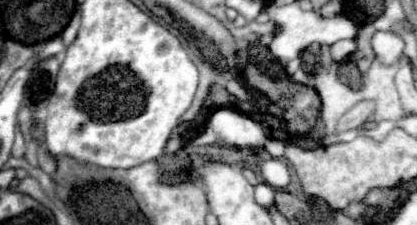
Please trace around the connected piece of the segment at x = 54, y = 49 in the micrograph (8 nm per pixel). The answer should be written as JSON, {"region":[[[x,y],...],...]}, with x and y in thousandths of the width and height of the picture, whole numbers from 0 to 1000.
{"region":[[[127,164],[127,173],[118,173],[118,182],[108,191],[108,209],[89,236],[89,262],[98,271],[98,262],[113,262],[113,253],[132,253],[132,244],[141,244],[141,236],[151,236],[151,227],[156,227],[156,200],[151,200],[146,164]]]}

